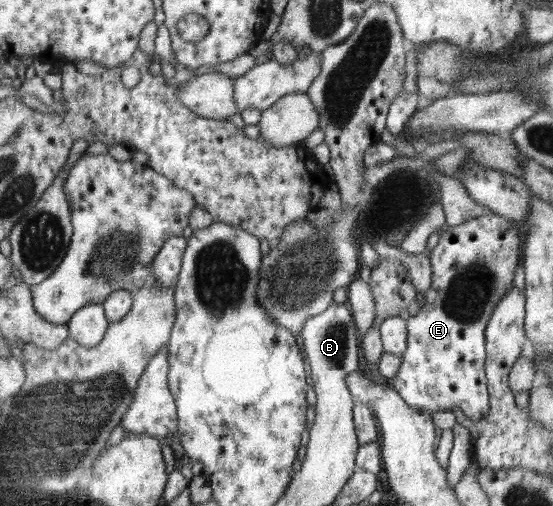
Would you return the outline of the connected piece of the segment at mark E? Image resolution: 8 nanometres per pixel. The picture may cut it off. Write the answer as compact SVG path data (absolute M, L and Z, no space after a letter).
M487 212L460 225L446 226L438 245L428 251L431 283L421 295L421 309L407 321L407 349L401 354L402 363L392 379L392 387L412 407L426 413L457 410L467 413L477 422L487 417L491 406L488 380L484 377L484 329L504 295L514 288L512 281L516 267L521 265L522 253L522 233L516 227L516 220L510 221L510 218Z

